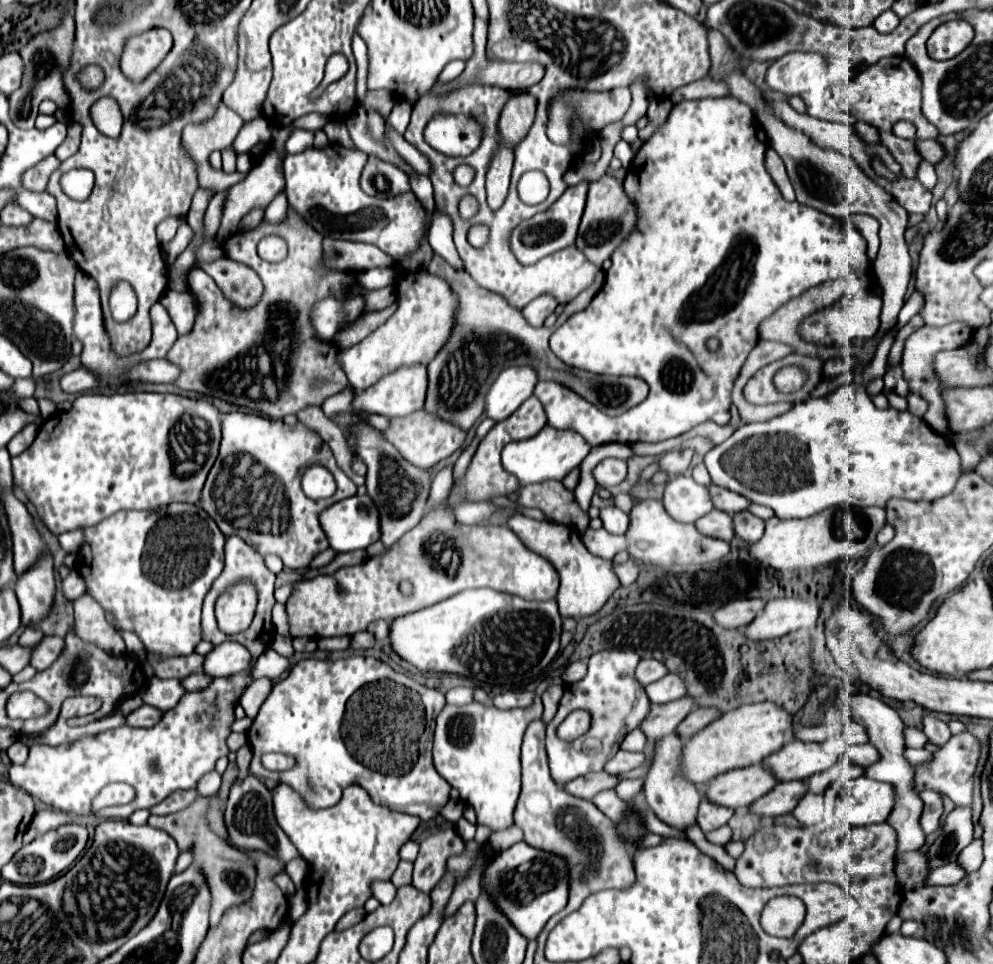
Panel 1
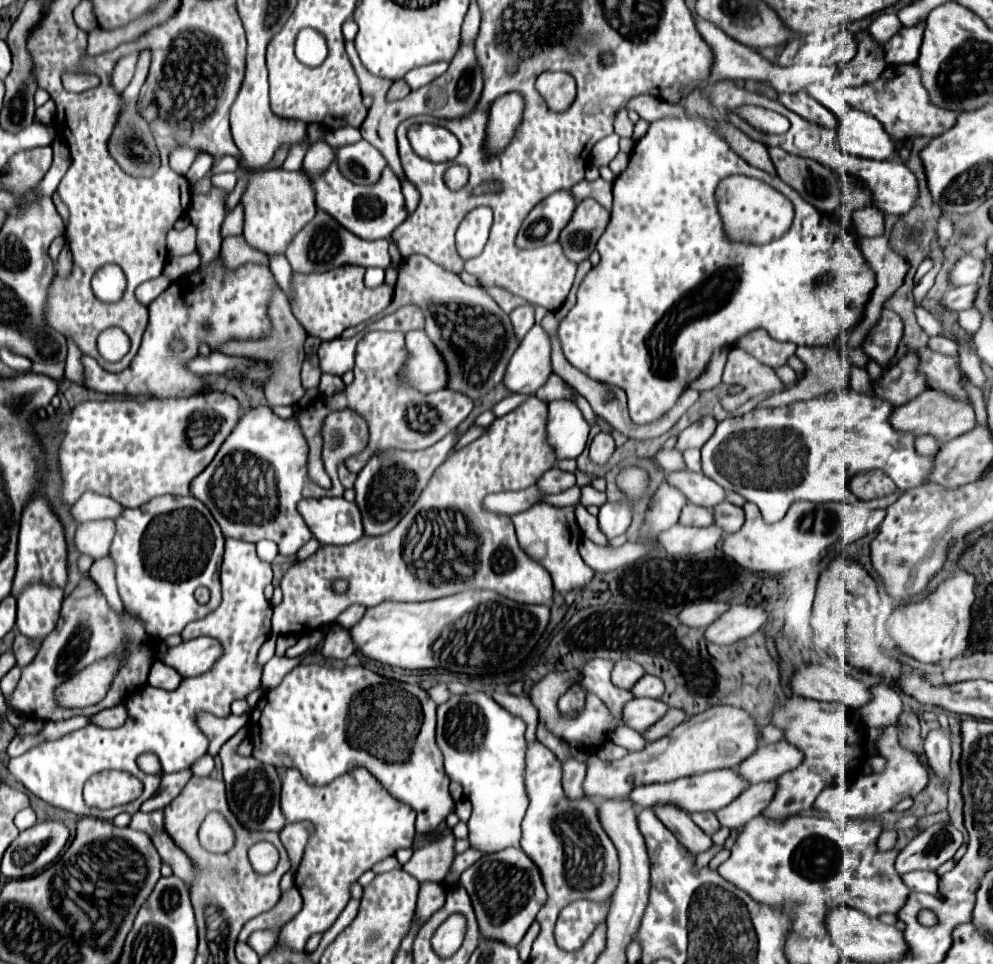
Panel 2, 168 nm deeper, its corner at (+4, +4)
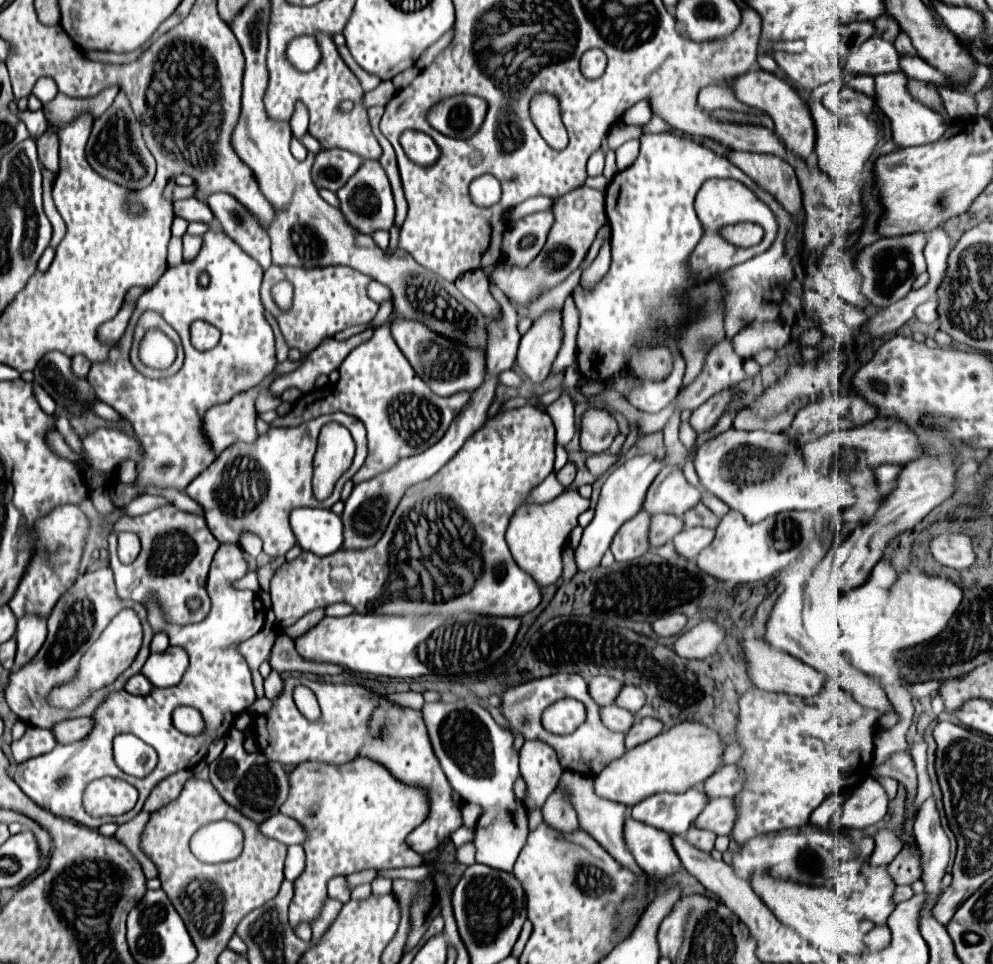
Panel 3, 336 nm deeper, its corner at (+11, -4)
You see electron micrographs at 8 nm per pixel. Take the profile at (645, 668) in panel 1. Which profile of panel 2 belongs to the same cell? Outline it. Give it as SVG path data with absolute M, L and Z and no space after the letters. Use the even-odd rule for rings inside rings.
M620 660L616 662L614 670L612 670L612 682L620 688L632 688L642 676L644 676L644 668L640 668L640 664L632 662L632 660Z

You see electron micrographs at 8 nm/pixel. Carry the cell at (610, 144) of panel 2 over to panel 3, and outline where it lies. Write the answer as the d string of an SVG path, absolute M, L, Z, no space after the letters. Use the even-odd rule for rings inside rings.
M599 150L599 152L595 152L591 158L589 158L589 162L587 162L587 174L589 176L599 176L599 174L603 174L603 162L605 162L605 154Z

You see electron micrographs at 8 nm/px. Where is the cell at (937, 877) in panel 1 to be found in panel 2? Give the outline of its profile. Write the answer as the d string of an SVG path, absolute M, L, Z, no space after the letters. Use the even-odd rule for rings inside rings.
M908 872L902 876L902 880L912 892L936 894L936 888L938 888L938 874L936 872Z

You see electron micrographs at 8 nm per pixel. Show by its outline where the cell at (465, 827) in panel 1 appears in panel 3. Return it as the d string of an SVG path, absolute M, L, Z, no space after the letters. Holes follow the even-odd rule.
M465 844L465 846L461 846L461 848L457 850L457 860L459 860L461 864L471 866L471 864L475 862L475 848L473 848L473 844Z

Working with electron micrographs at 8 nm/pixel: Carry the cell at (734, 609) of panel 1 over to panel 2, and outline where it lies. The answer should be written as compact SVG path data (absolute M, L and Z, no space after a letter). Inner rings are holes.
M696 602L686 606L678 618L686 626L706 628L708 624L712 624L712 620L716 620L716 616L722 616L728 608L730 608L728 602Z

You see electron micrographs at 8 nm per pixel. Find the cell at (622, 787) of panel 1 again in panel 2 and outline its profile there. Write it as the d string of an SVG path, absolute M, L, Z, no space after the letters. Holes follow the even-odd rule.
M724 768L724 770L704 772L704 774L698 774L698 776L678 778L674 782L666 782L666 784L636 786L628 794L628 798L636 804L636 808L652 808L654 804L670 802L670 804L676 804L676 806L684 808L686 812L708 812L708 810L716 812L716 810L728 806L732 800L736 800L740 796L740 792L744 792L746 786L748 786L748 782L744 778L740 778L740 774L736 770Z

